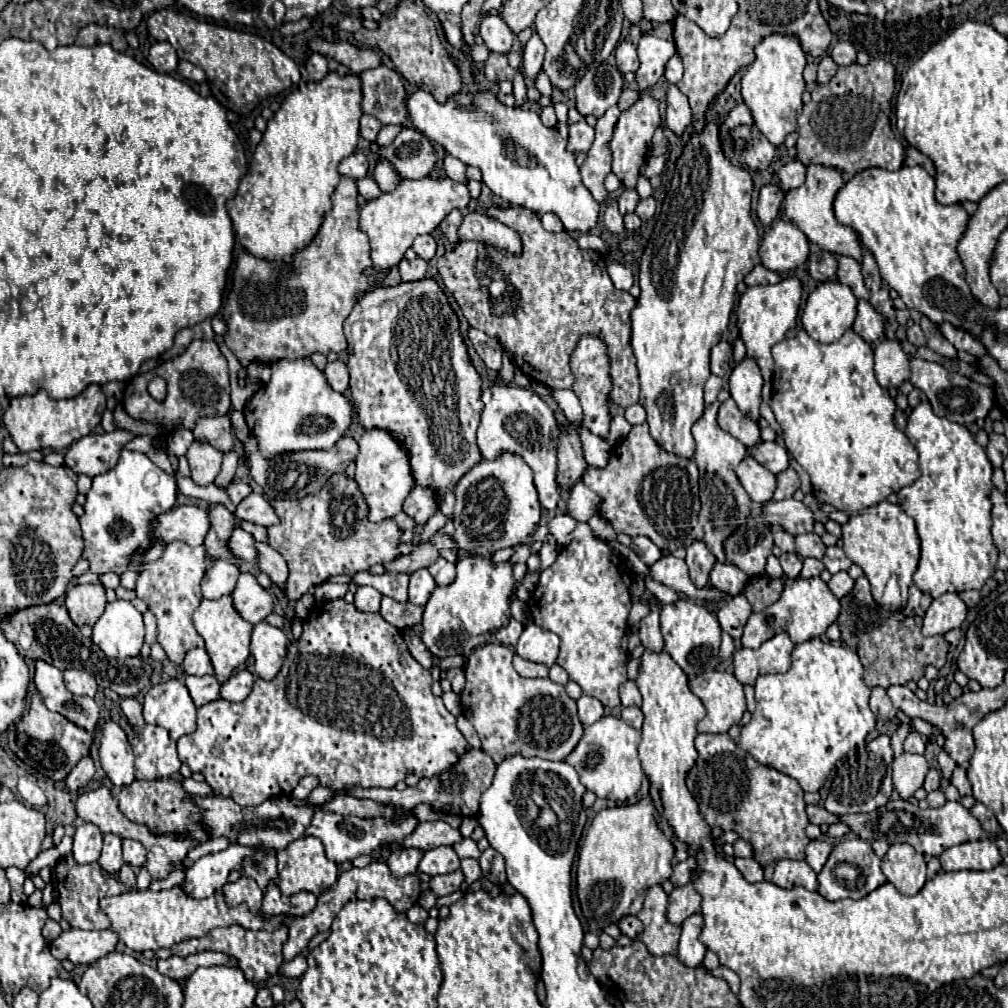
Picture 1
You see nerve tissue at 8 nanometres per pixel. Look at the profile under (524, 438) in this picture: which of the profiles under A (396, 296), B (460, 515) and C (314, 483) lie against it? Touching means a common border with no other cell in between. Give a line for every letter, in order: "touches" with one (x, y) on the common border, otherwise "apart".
A: touches (479, 424)
B: touches (528, 466)
C: apart

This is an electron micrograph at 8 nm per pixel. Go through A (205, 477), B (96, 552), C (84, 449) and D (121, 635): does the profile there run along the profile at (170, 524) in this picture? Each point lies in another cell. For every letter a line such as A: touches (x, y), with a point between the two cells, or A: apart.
A: apart
B: touches (158, 515)
C: apart
D: apart

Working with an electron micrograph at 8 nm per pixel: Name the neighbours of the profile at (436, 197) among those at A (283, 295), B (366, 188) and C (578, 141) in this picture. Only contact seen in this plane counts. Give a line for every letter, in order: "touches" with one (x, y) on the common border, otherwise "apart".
A: touches (370, 245)
B: touches (375, 197)
C: apart

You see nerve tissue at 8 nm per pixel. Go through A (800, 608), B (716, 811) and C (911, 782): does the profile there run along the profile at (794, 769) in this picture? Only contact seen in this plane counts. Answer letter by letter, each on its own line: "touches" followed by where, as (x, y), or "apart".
A: touches (809, 639)
B: touches (770, 767)
C: apart

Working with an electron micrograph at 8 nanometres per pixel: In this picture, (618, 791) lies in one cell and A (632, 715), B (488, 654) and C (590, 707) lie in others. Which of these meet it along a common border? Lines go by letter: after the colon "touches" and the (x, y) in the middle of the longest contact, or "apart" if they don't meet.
A: touches (629, 724)
B: touches (577, 742)
C: touches (594, 721)

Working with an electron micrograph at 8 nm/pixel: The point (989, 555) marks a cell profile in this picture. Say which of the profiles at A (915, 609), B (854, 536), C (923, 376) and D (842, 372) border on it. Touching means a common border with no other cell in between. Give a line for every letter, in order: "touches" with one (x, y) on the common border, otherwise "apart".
A: touches (922, 591)
B: touches (917, 535)
C: touches (943, 416)
D: touches (918, 461)

